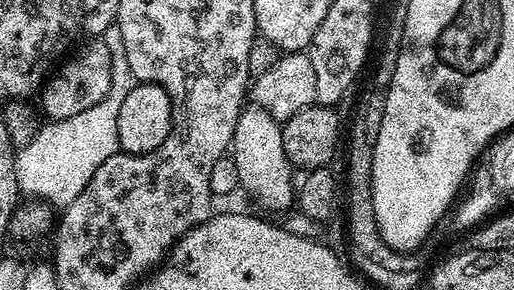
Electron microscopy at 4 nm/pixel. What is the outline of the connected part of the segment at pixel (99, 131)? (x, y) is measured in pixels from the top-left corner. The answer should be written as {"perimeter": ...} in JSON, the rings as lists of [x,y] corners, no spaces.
{"perimeter":[[[116,25],[106,31],[106,41],[112,57],[112,90],[98,104],[70,116],[66,120],[52,120],[41,125],[30,141],[16,150],[16,179],[21,191],[32,200],[51,204],[56,208],[69,206],[90,184],[90,176],[120,150],[118,140],[118,111],[134,85],[130,64],[126,64],[126,48],[122,44],[122,32]]]}

